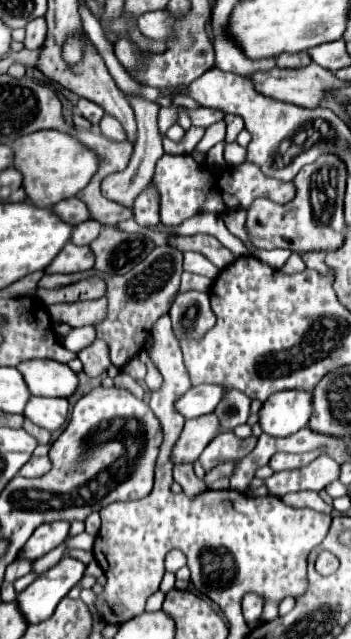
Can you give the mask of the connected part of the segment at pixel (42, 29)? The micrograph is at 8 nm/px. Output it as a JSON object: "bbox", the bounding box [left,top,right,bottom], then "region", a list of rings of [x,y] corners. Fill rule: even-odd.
{"bbox":[23,17,47,49],"region":[[[45,17],[41,19],[33,19],[27,27],[25,27],[25,39],[23,39],[23,45],[25,49],[37,49],[43,41],[45,41],[45,33],[47,33],[47,23],[45,23]]]}

